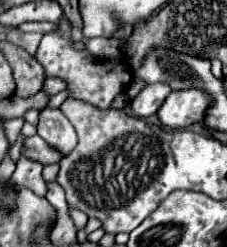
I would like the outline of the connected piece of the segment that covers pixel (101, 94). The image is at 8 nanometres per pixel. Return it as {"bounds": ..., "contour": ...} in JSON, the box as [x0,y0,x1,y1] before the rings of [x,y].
{"bounds":[35,17,133,109],"contour":[[[67,17],[59,19],[57,31],[43,35],[39,49],[35,53],[35,59],[41,63],[47,77],[59,77],[67,83],[65,91],[69,91],[69,99],[87,97],[87,99],[77,99],[77,101],[89,103],[97,109],[109,109],[111,103],[115,101],[115,97],[119,93],[125,93],[131,79],[133,79],[133,69],[127,59],[121,59],[121,57],[119,59],[105,59],[105,57],[95,57],[89,51],[75,49],[73,41],[71,41],[71,23]]]}

